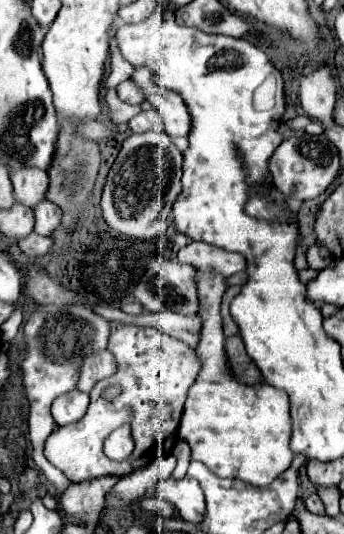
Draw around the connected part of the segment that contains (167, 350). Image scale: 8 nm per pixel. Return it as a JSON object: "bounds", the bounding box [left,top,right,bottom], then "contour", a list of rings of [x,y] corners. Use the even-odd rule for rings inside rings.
{"bounds":[46,326,202,482],"contour":[[[120,326],[110,334],[108,350],[118,360],[118,372],[94,386],[90,392],[88,412],[82,420],[56,428],[46,440],[46,458],[50,464],[62,470],[70,482],[84,482],[100,476],[126,476],[138,468],[148,466],[152,458],[172,452],[178,438],[176,432],[188,388],[194,384],[202,368],[196,350],[154,326]],[[114,384],[118,384],[120,394],[114,400],[106,400],[104,390]],[[126,422],[132,426],[136,448],[126,460],[112,462],[104,454],[102,444],[116,428]]]}

